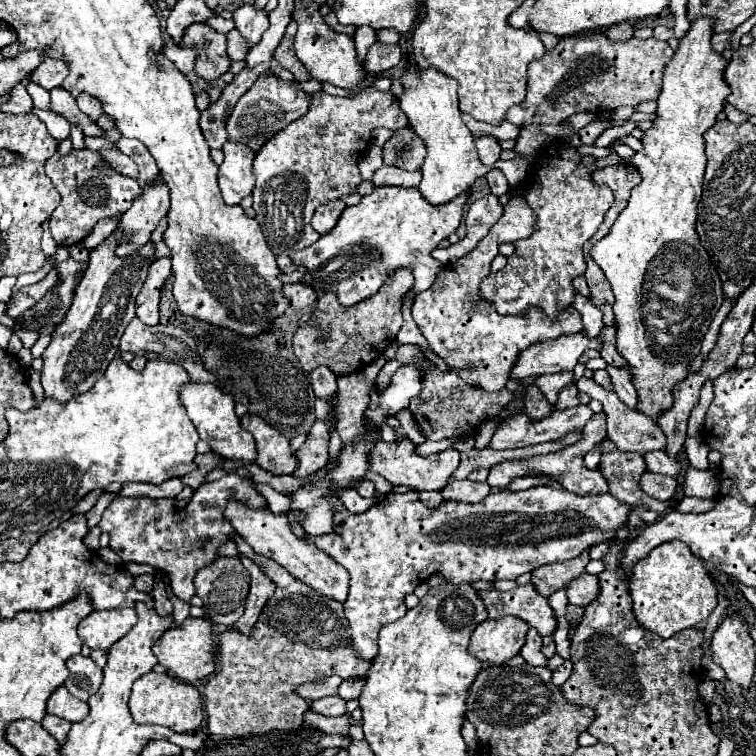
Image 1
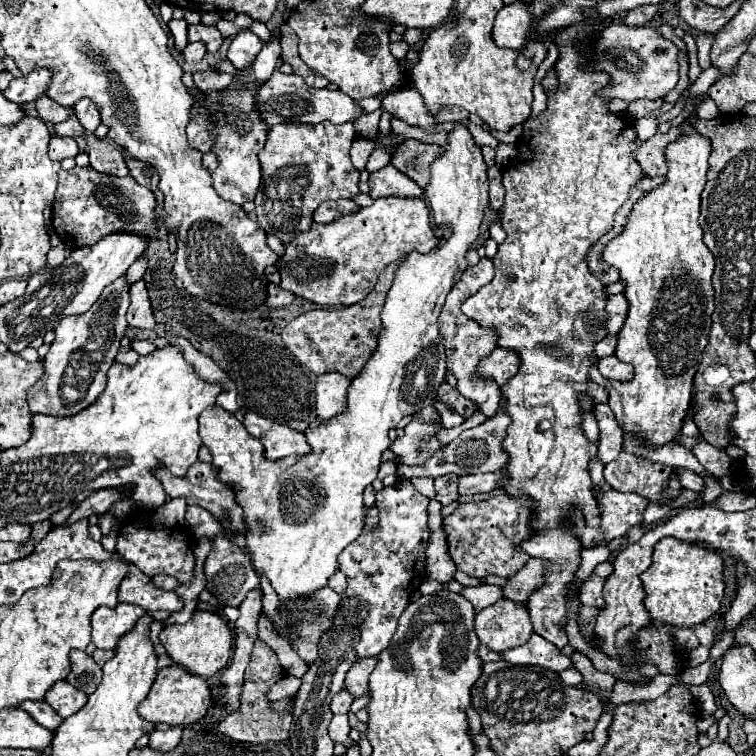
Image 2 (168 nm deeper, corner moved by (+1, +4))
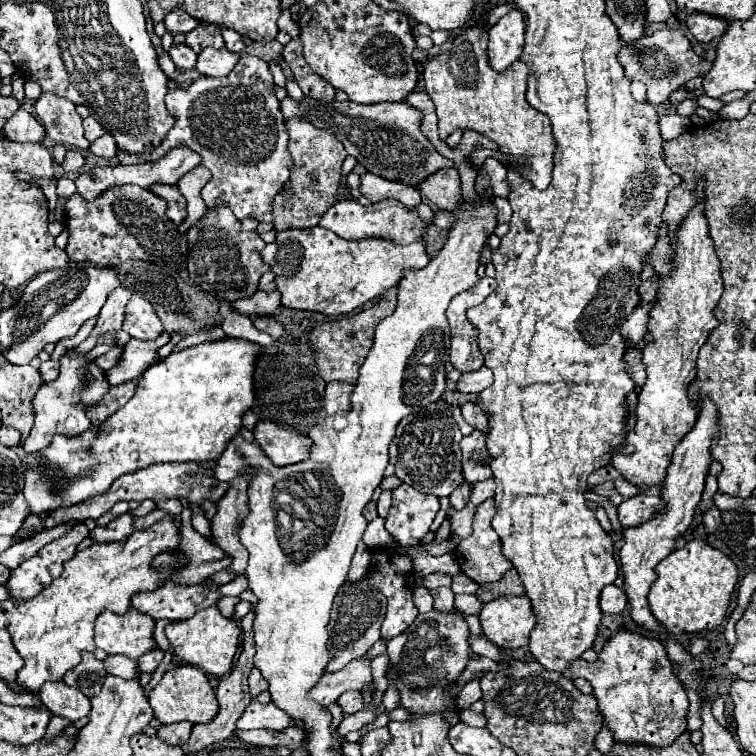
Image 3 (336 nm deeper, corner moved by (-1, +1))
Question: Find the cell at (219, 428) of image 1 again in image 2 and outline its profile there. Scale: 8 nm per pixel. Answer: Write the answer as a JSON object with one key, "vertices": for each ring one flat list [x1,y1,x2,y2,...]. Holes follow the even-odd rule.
{"vertices":[[461,122,447,134,447,144,441,146,443,152,431,162,431,180,423,188,423,198,433,210,437,224,449,224,451,236,445,244,433,248,427,254,411,252,403,266,395,272,395,282,387,294,385,308,381,312,383,330,379,334,379,346,363,370,353,378,347,392,347,408,339,416,331,418,327,424,319,424,313,430,305,430,307,442,313,452,301,458,285,458,269,462,263,454,263,444,251,436,245,426,227,410,211,406,199,416,199,436,203,444,213,454,213,466,219,468,219,478,235,488,237,502,245,510,247,522,247,546,253,556,253,564,261,570,271,586,283,600,307,596,323,586,327,578,337,572,337,556,341,550,351,544,363,530,363,490,369,486,379,472,381,452,391,446,387,436,389,428,395,428,399,420,407,414,415,414,421,408,433,404,439,384,445,380,445,352,443,342,437,330,437,316,445,302,451,286,461,278,467,268,465,252,471,248,471,242,479,236,479,224,483,220,483,208,489,202,487,196,487,164,483,162,481,148,475,144,469,128]]}

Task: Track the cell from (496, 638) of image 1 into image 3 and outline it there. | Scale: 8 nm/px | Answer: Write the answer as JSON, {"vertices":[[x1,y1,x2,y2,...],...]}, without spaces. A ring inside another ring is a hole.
{"vertices":[[501,597,483,605,481,613,483,635,497,647,511,651,529,645,529,633,537,623,529,597]]}

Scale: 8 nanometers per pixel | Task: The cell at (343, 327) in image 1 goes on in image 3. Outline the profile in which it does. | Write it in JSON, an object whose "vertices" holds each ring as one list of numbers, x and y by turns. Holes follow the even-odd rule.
{"vertices":[[391,287,383,293,381,301,377,301,371,309,351,313,341,321,323,323,323,325,315,327,309,333,309,341,311,341,311,347,315,349,317,367,319,367,321,377,325,381,345,381,345,383,355,385,357,377,359,377,359,369,361,369,369,349,373,347,373,329,381,323,381,319,389,317,389,313,393,313,395,307,397,307,397,289]]}

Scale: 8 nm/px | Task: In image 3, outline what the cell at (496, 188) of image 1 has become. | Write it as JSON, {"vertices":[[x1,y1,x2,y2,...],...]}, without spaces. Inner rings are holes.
{"vertices":[[497,197,497,199,493,199,493,205,497,209,497,221,499,223,507,223,511,219,511,205,509,205,509,201]]}

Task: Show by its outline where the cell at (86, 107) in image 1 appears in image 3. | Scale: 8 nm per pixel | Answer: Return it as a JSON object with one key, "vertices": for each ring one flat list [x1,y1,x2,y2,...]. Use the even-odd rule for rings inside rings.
{"vertices":[[89,115,87,119,83,119,83,129,85,129,85,139,89,141,89,143,93,143,95,139,99,139,103,133,105,133,105,129]]}

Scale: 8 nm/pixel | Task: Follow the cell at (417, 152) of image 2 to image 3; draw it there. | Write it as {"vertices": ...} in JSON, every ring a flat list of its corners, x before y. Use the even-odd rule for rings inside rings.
{"vertices":[[455,167,441,169,435,175,431,175,427,181,421,183,419,191,439,209,451,211,457,209,457,205,461,205,461,181,457,177]]}

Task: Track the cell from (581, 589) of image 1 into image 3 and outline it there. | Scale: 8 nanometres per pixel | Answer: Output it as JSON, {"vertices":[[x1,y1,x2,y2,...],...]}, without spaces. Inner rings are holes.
{"vertices":[[607,585,601,591,601,609,605,615,617,615,625,609,625,605,627,605,627,597,621,587]]}

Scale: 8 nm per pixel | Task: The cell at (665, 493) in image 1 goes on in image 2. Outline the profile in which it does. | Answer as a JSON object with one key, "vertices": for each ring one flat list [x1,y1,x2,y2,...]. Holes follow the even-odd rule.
{"vertices":[[621,452,619,458,605,464,603,470,605,482,611,488,619,492,635,492,643,498,649,498,651,502,655,502,663,490,667,490,671,474,671,466,663,466,627,452]]}

